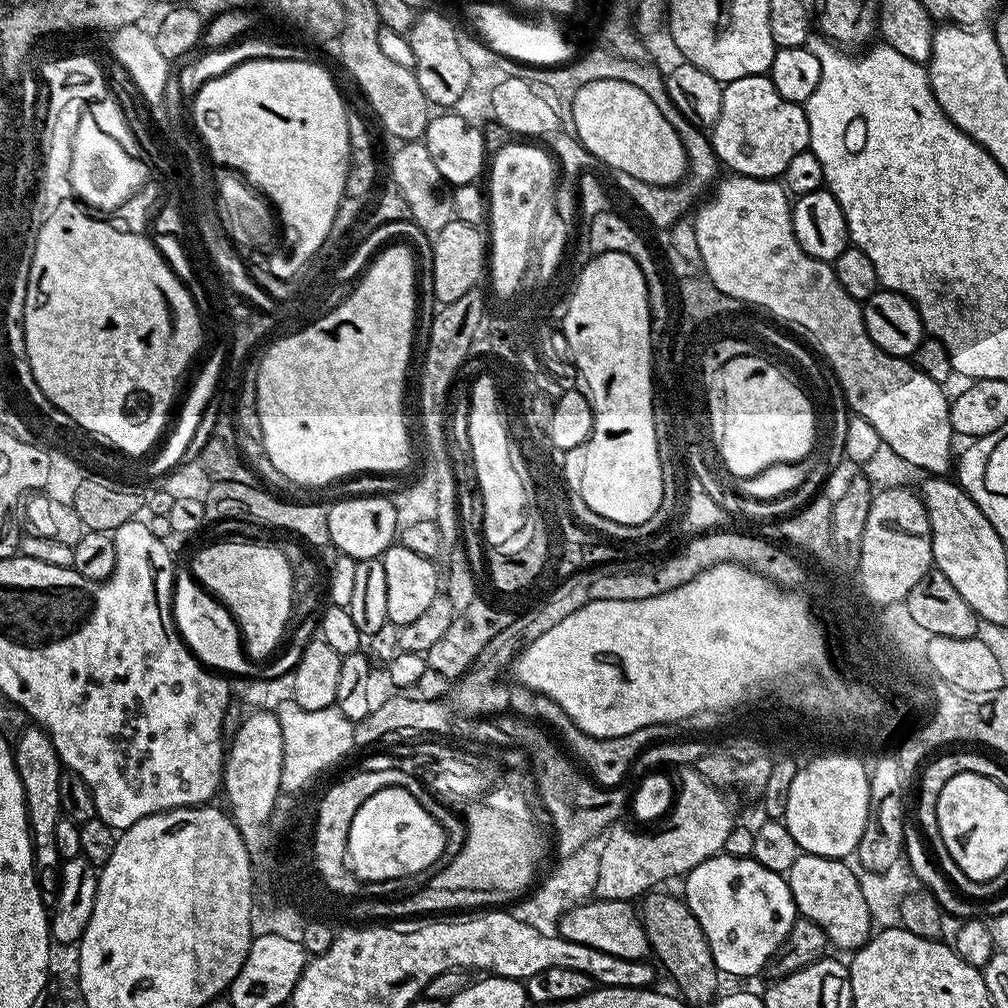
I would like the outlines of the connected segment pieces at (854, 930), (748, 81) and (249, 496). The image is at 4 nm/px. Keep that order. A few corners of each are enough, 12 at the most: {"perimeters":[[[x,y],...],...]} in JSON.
{"perimeters":[[[805,852],[786,879],[833,949],[874,925],[848,862]],[[764,74],[729,80],[710,129],[737,176],[783,177],[807,111]],[[212,482],[206,521],[245,520],[329,543],[328,508]]]}

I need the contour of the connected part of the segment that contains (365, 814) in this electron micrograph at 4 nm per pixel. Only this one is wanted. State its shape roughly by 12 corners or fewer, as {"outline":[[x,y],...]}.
{"outline":[[401,788],[378,790],[348,831],[357,881],[427,873],[446,834]]}

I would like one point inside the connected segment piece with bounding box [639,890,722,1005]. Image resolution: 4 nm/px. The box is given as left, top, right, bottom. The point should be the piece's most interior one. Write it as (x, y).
(674, 936)

